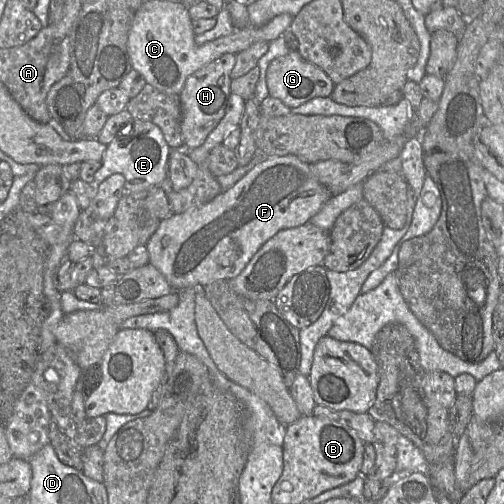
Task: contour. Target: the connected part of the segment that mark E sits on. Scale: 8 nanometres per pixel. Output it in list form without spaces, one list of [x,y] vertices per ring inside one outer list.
[[[134,119],[131,131],[128,132],[129,127],[122,128],[107,145],[101,167],[94,175],[94,182],[100,183],[112,174],[122,174],[125,178],[125,192],[162,186],[168,177],[168,160],[172,148],[167,144],[161,129],[150,121]]]

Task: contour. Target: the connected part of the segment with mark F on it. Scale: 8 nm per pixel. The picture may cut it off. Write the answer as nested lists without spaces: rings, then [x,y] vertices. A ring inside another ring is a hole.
[[[288,154],[284,156],[264,157],[256,163],[240,180],[233,186],[224,189],[220,194],[208,203],[179,214],[172,214],[161,222],[158,229],[145,244],[149,253],[149,263],[155,266],[166,278],[174,291],[181,291],[187,288],[203,288],[204,286],[218,280],[230,280],[238,276],[249,260],[259,248],[279,231],[301,226],[308,223],[316,215],[324,204],[332,197],[329,188],[320,183],[311,172],[311,164],[299,159],[297,156]]]

